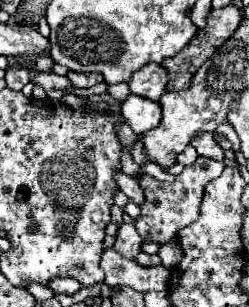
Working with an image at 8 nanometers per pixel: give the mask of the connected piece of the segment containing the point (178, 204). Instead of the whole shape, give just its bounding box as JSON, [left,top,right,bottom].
[134,157,224,243]

